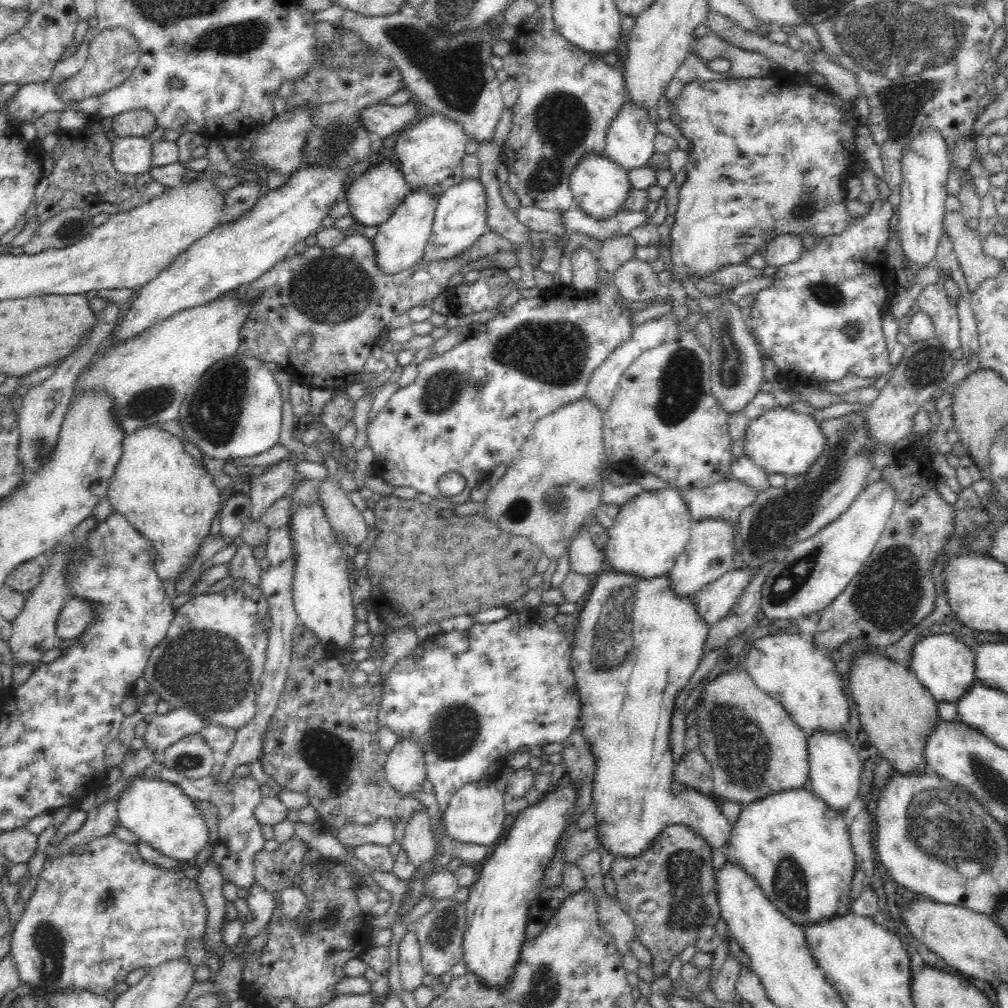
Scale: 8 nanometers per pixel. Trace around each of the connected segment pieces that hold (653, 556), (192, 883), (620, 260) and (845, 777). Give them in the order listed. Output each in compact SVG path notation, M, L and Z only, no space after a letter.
M669 486L658 490L642 490L620 505L616 520L607 530L606 558L613 570L642 578L668 574L688 544L692 521L687 502L678 488Z
M104 835L94 838L88 842L81 854L62 855L52 859L46 859L43 874L38 877L36 891L32 897L25 902L24 914L12 932L11 939L11 955L19 972L19 979L36 990L40 990L46 994L52 990L70 990L70 988L83 988L91 990L94 994L104 995L106 990L112 990L116 984L124 983L126 976L136 968L154 968L160 966L163 962L170 959L179 959L185 956L187 942L192 939L202 941L204 950L207 954L207 963L212 974L221 968L220 956L216 956L213 952L209 952L205 948L205 934L207 933L207 906L197 885L196 879L190 879L181 869L174 869L172 866L168 868L155 866L144 861L140 856L136 844L131 845L116 836Z
M629 234L607 238L603 242L597 260L600 268L613 273L634 257L637 248L636 242Z
M813 731L806 735L808 749L807 786L834 810L843 812L860 788L860 760L858 752L844 731Z

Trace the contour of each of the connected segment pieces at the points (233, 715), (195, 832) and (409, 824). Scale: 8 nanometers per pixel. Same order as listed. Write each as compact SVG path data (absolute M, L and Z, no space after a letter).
M235 580L231 586L224 588L224 590L219 591L216 594L208 594L207 592L204 592L203 594L194 595L194 597L188 600L183 606L175 609L174 619L170 622L167 634L152 650L151 656L143 671L143 677L148 681L152 690L160 695L161 700L166 701L171 707L180 708L180 706L186 706L195 710L198 714L201 714L204 721L206 721L206 725L215 723L238 730L246 726L246 724L250 724L256 716L256 698L257 692L261 687L260 678L265 670L265 656L270 628L271 619L269 616L269 607L266 596L264 596L261 590L253 588L248 581Z
M140 772L116 797L116 815L120 825L170 860L190 862L209 842L207 823L195 803L179 786Z
M427 809L414 810L405 824L405 832L401 843L404 852L408 855L408 860L415 866L432 858L432 853L430 853L434 850L432 832L430 815Z

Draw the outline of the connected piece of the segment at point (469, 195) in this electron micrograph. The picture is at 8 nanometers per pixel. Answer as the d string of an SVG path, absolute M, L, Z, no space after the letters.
M464 178L448 188L437 199L433 229L423 255L426 261L438 261L462 255L469 247L491 230L487 223L486 187L478 179Z

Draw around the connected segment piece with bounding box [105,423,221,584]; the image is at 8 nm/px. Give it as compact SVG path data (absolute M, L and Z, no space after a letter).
M158 423L136 429L124 436L122 454L112 474L105 498L110 504L110 511L125 516L132 526L151 540L156 551L156 574L166 584L170 578L176 578L190 566L192 556L196 554L202 540L210 534L210 524L221 508L218 488L202 462L186 451L182 440L162 429Z

